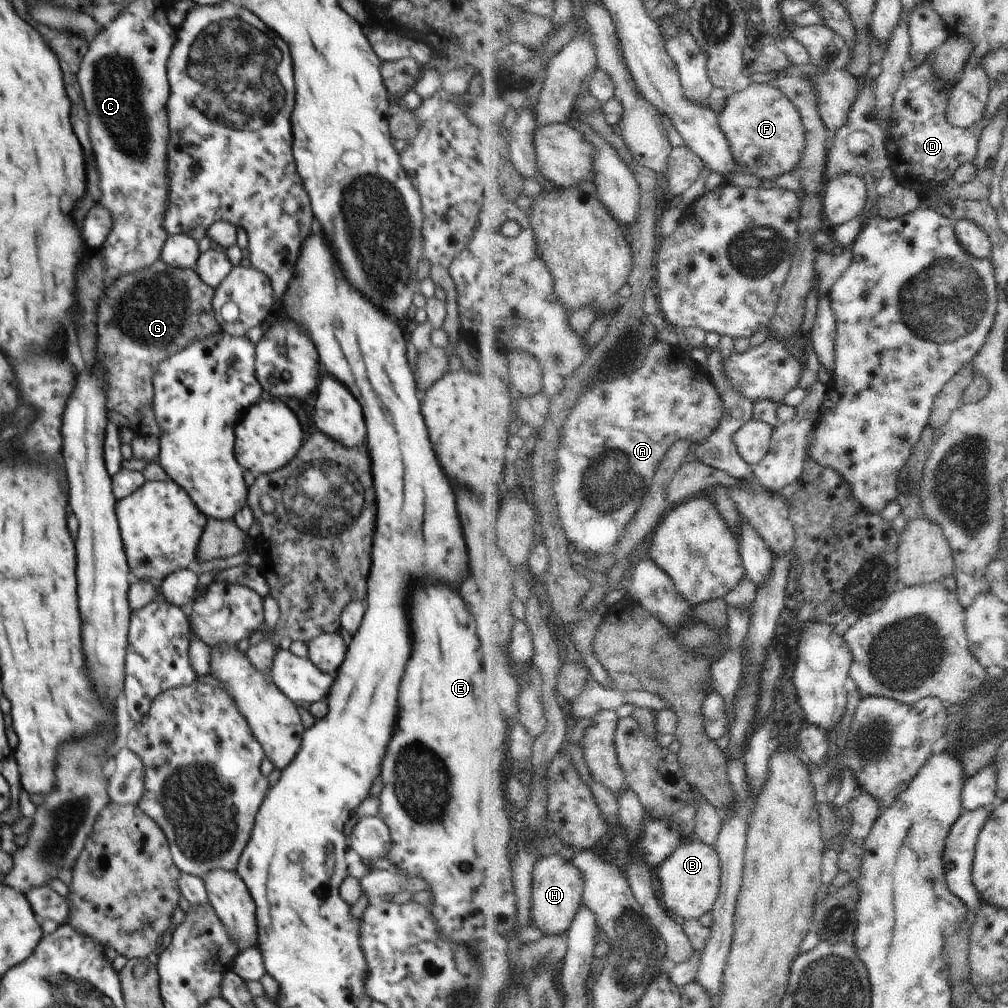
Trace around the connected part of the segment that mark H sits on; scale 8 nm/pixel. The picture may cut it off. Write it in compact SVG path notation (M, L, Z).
M559 853L539 861L534 876L534 906L532 918L534 926L540 928L544 935L562 936L572 928L576 915L580 912L584 890L586 890L586 874L574 861L566 860Z

